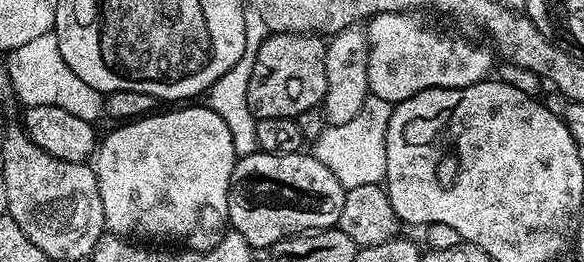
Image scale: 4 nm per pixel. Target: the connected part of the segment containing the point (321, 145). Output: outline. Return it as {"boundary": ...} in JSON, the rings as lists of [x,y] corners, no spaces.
{"boundary":[[[368,96],[361,112],[349,124],[328,125],[321,136],[314,139],[313,153],[337,180],[348,190],[361,188],[361,184],[380,185],[387,176],[387,133],[391,119],[392,103]]]}

